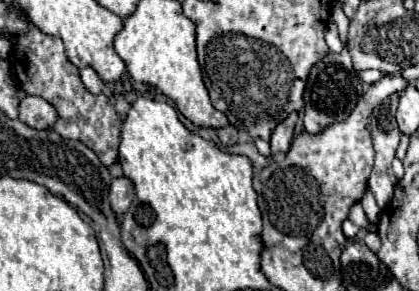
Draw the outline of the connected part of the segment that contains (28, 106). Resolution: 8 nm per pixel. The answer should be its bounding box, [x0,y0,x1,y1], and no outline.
[19,95,57,129]

